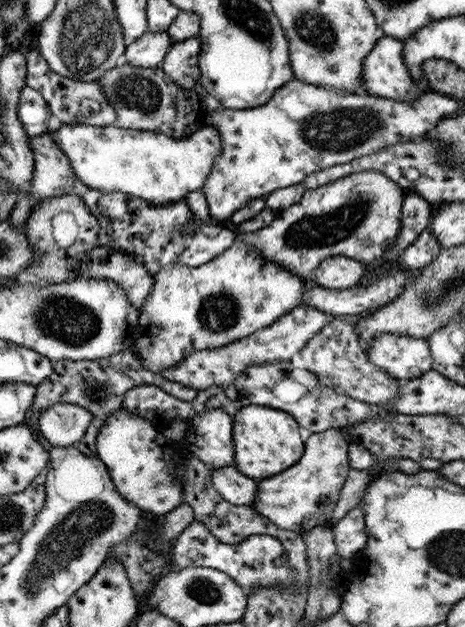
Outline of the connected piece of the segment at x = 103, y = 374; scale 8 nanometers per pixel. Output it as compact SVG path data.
M127 348L96 360L55 360L51 361L52 372L41 380L35 388L35 397L32 404L27 408L36 412L56 403L68 403L87 410L92 416L104 417L112 414L117 408L121 408L122 396L136 386L152 384L162 392L185 402L194 399L194 390L181 386L174 381L150 372L141 367L139 359Z

